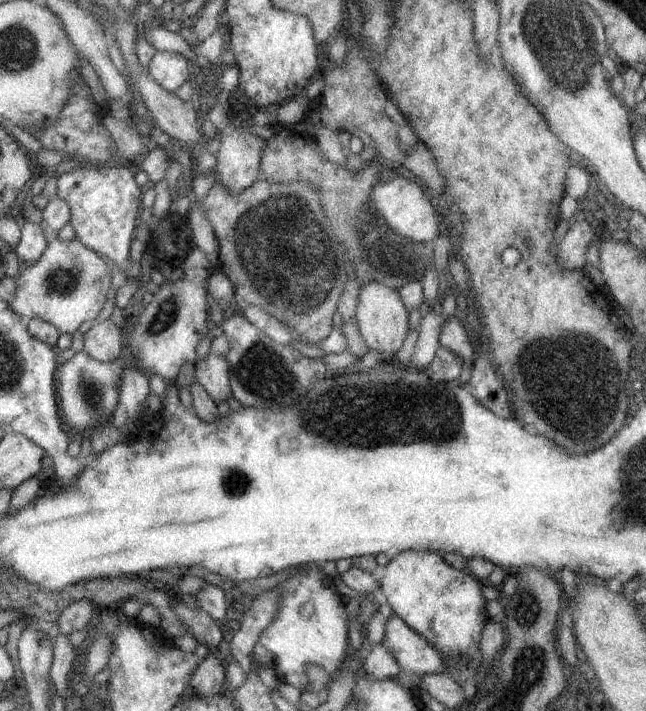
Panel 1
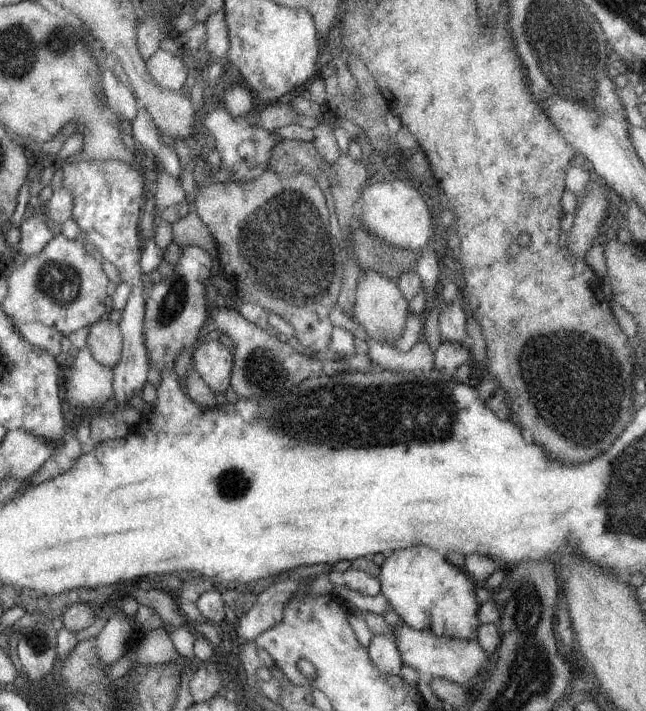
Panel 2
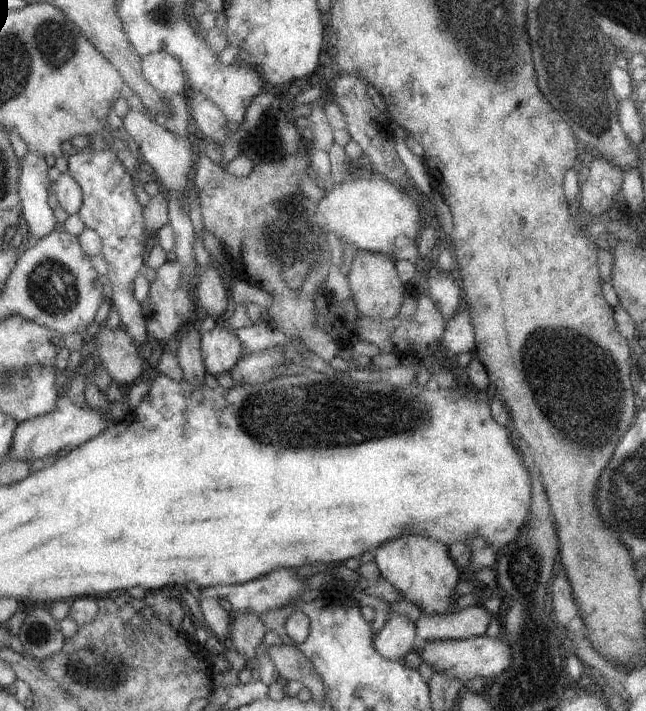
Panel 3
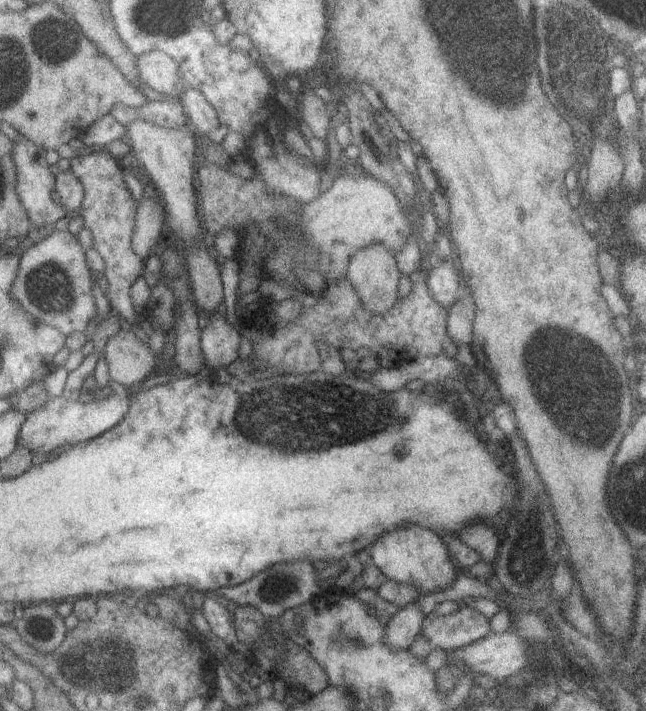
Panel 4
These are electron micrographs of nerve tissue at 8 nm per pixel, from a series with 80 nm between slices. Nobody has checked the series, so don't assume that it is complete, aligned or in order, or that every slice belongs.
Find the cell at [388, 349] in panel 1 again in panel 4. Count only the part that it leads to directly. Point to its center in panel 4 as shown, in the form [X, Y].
[372, 271]

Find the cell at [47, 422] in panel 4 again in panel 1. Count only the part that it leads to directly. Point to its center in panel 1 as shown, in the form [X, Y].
[15, 458]

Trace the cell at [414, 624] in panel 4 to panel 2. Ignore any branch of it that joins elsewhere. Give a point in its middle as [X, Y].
[383, 653]

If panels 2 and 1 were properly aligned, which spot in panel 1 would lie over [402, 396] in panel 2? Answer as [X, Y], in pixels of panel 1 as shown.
[402, 396]

